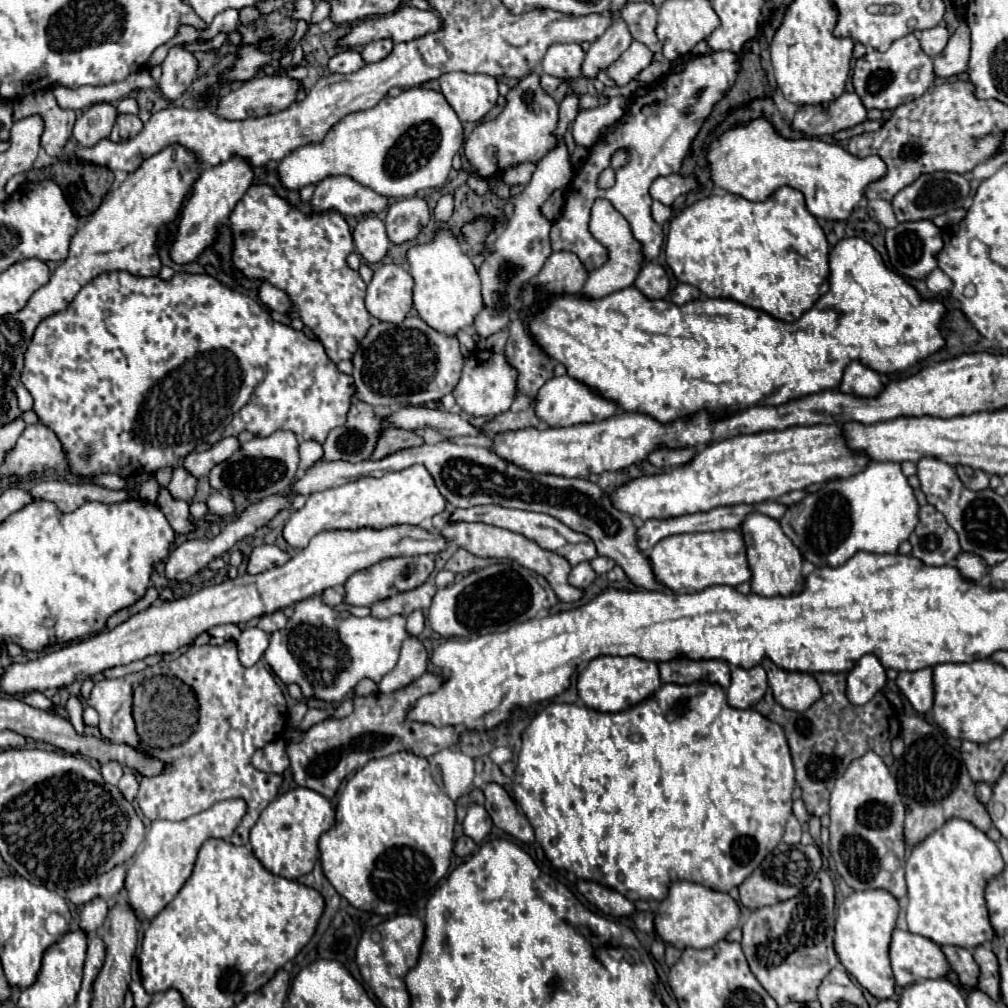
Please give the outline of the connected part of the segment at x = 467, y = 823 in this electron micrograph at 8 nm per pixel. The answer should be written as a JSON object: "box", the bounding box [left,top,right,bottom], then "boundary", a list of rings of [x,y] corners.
{"box":[463,803,491,843],"boundary":[[[469,803],[469,809],[467,809],[467,815],[465,815],[465,821],[463,821],[463,833],[469,835],[475,843],[481,843],[487,833],[491,831],[491,817],[487,815],[485,807],[483,805],[477,805],[477,803]]]}

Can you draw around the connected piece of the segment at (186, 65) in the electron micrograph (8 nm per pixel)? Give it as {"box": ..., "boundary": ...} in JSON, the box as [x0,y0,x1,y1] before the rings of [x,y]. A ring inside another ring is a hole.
{"box":[159,45,197,101],"boundary":[[[175,45],[169,49],[165,61],[161,63],[161,69],[163,73],[159,79],[159,91],[165,99],[177,101],[195,79],[197,59],[181,45]]]}

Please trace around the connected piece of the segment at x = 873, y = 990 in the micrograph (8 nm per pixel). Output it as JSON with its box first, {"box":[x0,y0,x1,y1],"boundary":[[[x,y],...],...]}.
{"box":[835,889,899,999],"boundary":[[[883,889],[855,891],[837,909],[835,951],[841,965],[877,999],[889,999],[895,993],[895,979],[889,963],[889,943],[899,915],[899,901]]]}

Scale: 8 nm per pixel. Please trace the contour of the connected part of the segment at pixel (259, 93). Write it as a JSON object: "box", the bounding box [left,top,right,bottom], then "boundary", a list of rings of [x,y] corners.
{"box":[215,75,303,119],"boundary":[[[261,75],[251,81],[245,81],[239,89],[223,95],[219,99],[219,105],[215,107],[215,113],[225,119],[247,119],[247,117],[263,117],[269,113],[279,113],[295,101],[301,85],[303,81],[287,75]]]}

